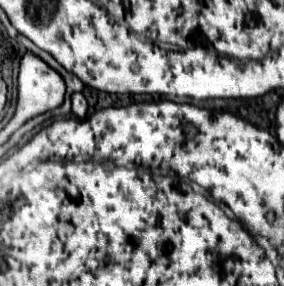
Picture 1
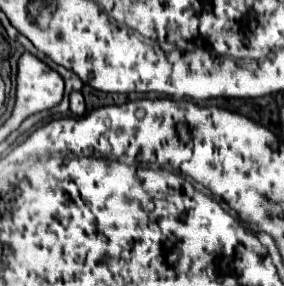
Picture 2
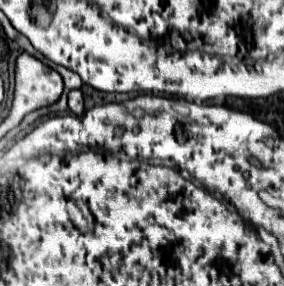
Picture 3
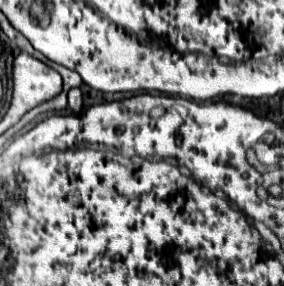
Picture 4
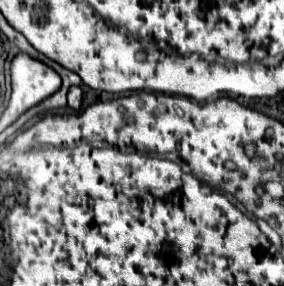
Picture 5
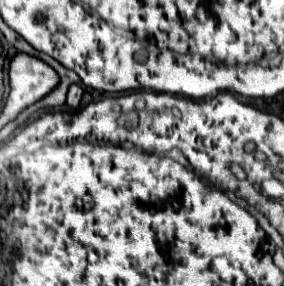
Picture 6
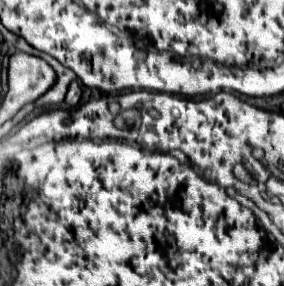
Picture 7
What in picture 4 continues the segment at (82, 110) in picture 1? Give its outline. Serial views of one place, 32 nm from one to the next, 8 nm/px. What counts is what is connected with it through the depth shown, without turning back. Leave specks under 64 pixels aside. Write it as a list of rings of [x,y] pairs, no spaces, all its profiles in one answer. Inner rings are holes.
[[[72,88],[68,92],[68,106],[74,114],[82,112],[82,92],[80,92],[80,88]]]

